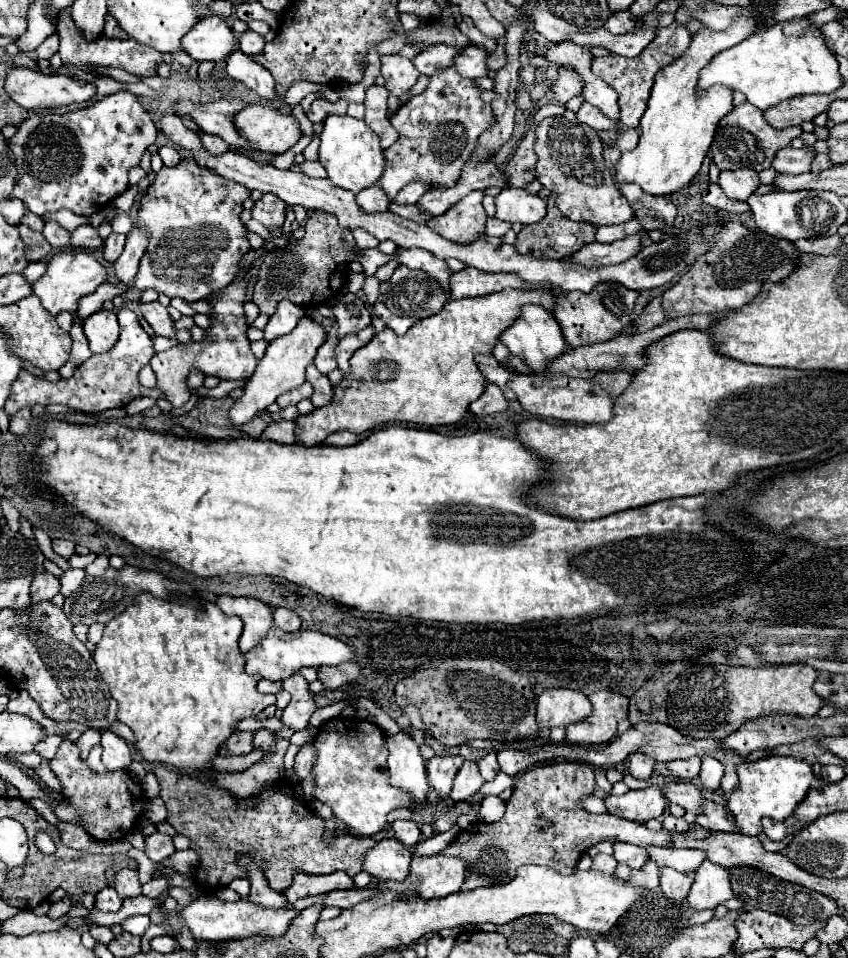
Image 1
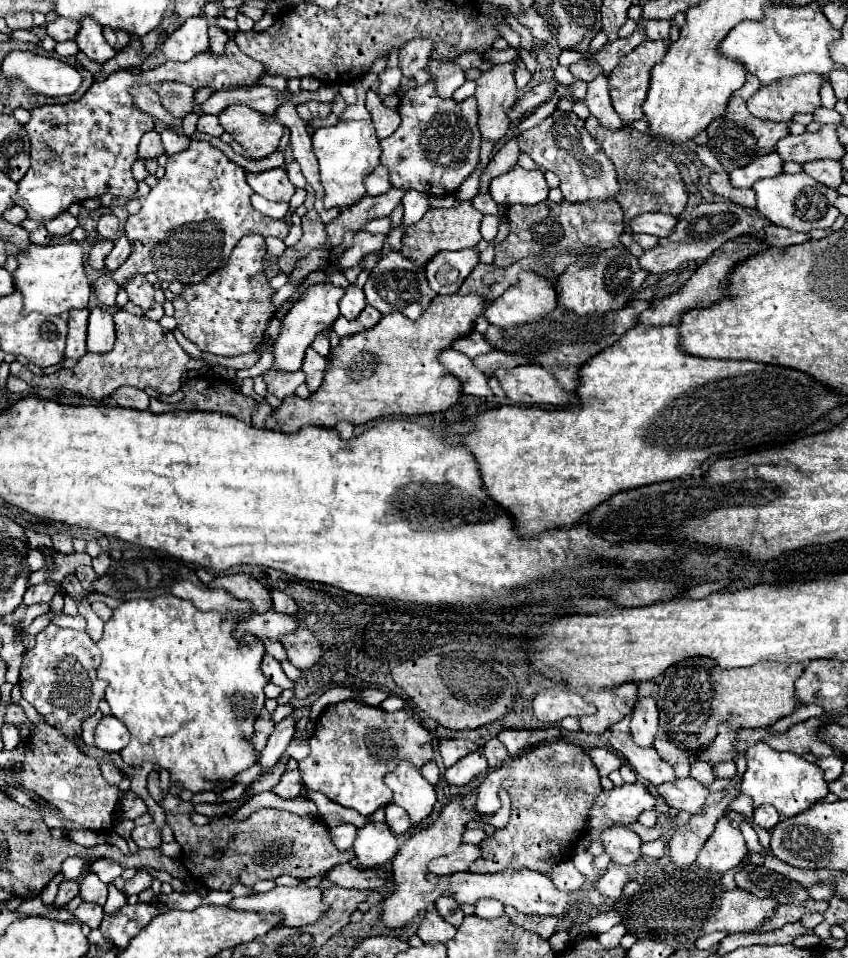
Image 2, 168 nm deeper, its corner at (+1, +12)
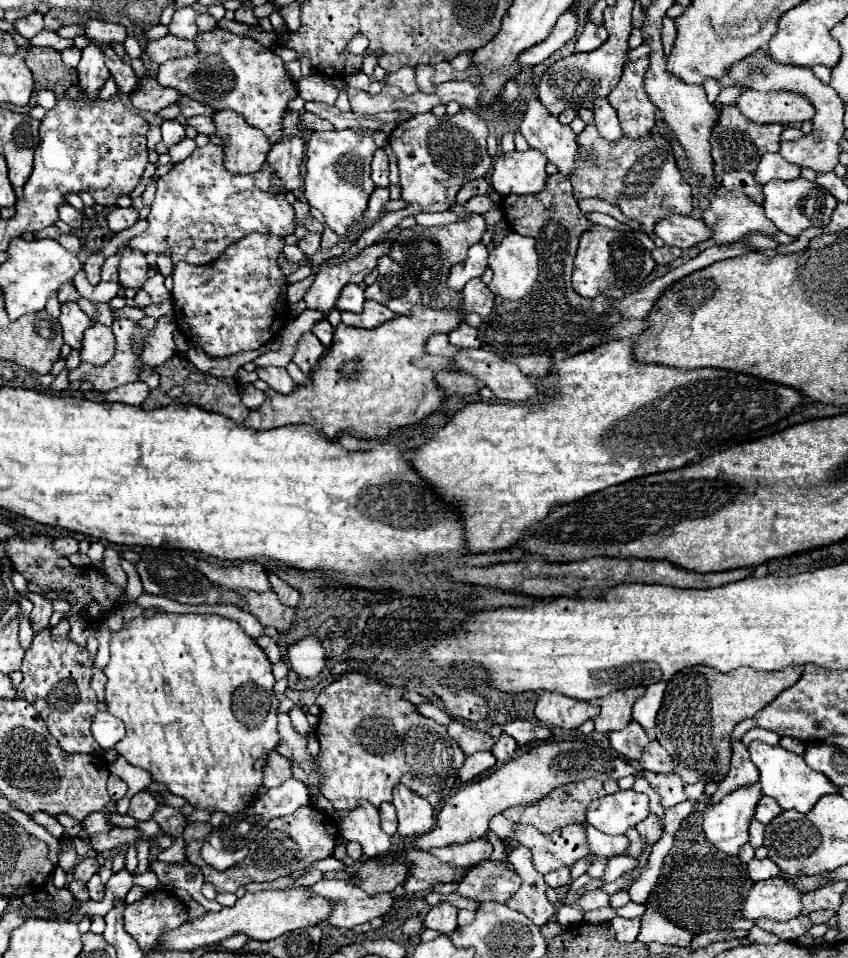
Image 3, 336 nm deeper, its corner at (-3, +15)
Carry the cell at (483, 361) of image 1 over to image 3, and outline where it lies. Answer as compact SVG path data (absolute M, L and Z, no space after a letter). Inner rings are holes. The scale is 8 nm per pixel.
M460 322L460 326L456 330L452 330L448 334L450 342L462 350L468 350L468 348L480 348L480 340L478 340L478 330L468 326L466 322Z

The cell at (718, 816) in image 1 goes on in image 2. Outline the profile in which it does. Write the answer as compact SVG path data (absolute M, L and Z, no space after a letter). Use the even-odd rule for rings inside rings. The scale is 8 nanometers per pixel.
M692 777L674 779L672 783L662 783L656 789L672 809L688 813L702 813L702 805L708 797L708 789Z

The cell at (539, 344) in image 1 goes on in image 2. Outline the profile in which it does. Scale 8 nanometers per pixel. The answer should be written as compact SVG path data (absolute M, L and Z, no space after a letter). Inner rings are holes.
M522 271L518 283L494 299L484 311L484 317L498 327L522 325L546 317L556 309L556 293L552 289L542 275Z

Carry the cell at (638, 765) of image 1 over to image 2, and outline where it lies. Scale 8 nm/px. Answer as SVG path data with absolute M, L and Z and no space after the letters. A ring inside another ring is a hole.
M644 697L636 701L632 711L630 731L636 745L650 747L654 743L658 735L658 707L654 697Z

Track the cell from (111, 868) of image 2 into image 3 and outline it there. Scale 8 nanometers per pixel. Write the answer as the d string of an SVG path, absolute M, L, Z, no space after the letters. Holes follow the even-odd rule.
M84 858L84 860L80 860L80 864L78 864L76 870L74 870L74 878L86 882L86 880L92 878L92 874L96 874L100 868L102 868L102 866L98 864L96 858Z

